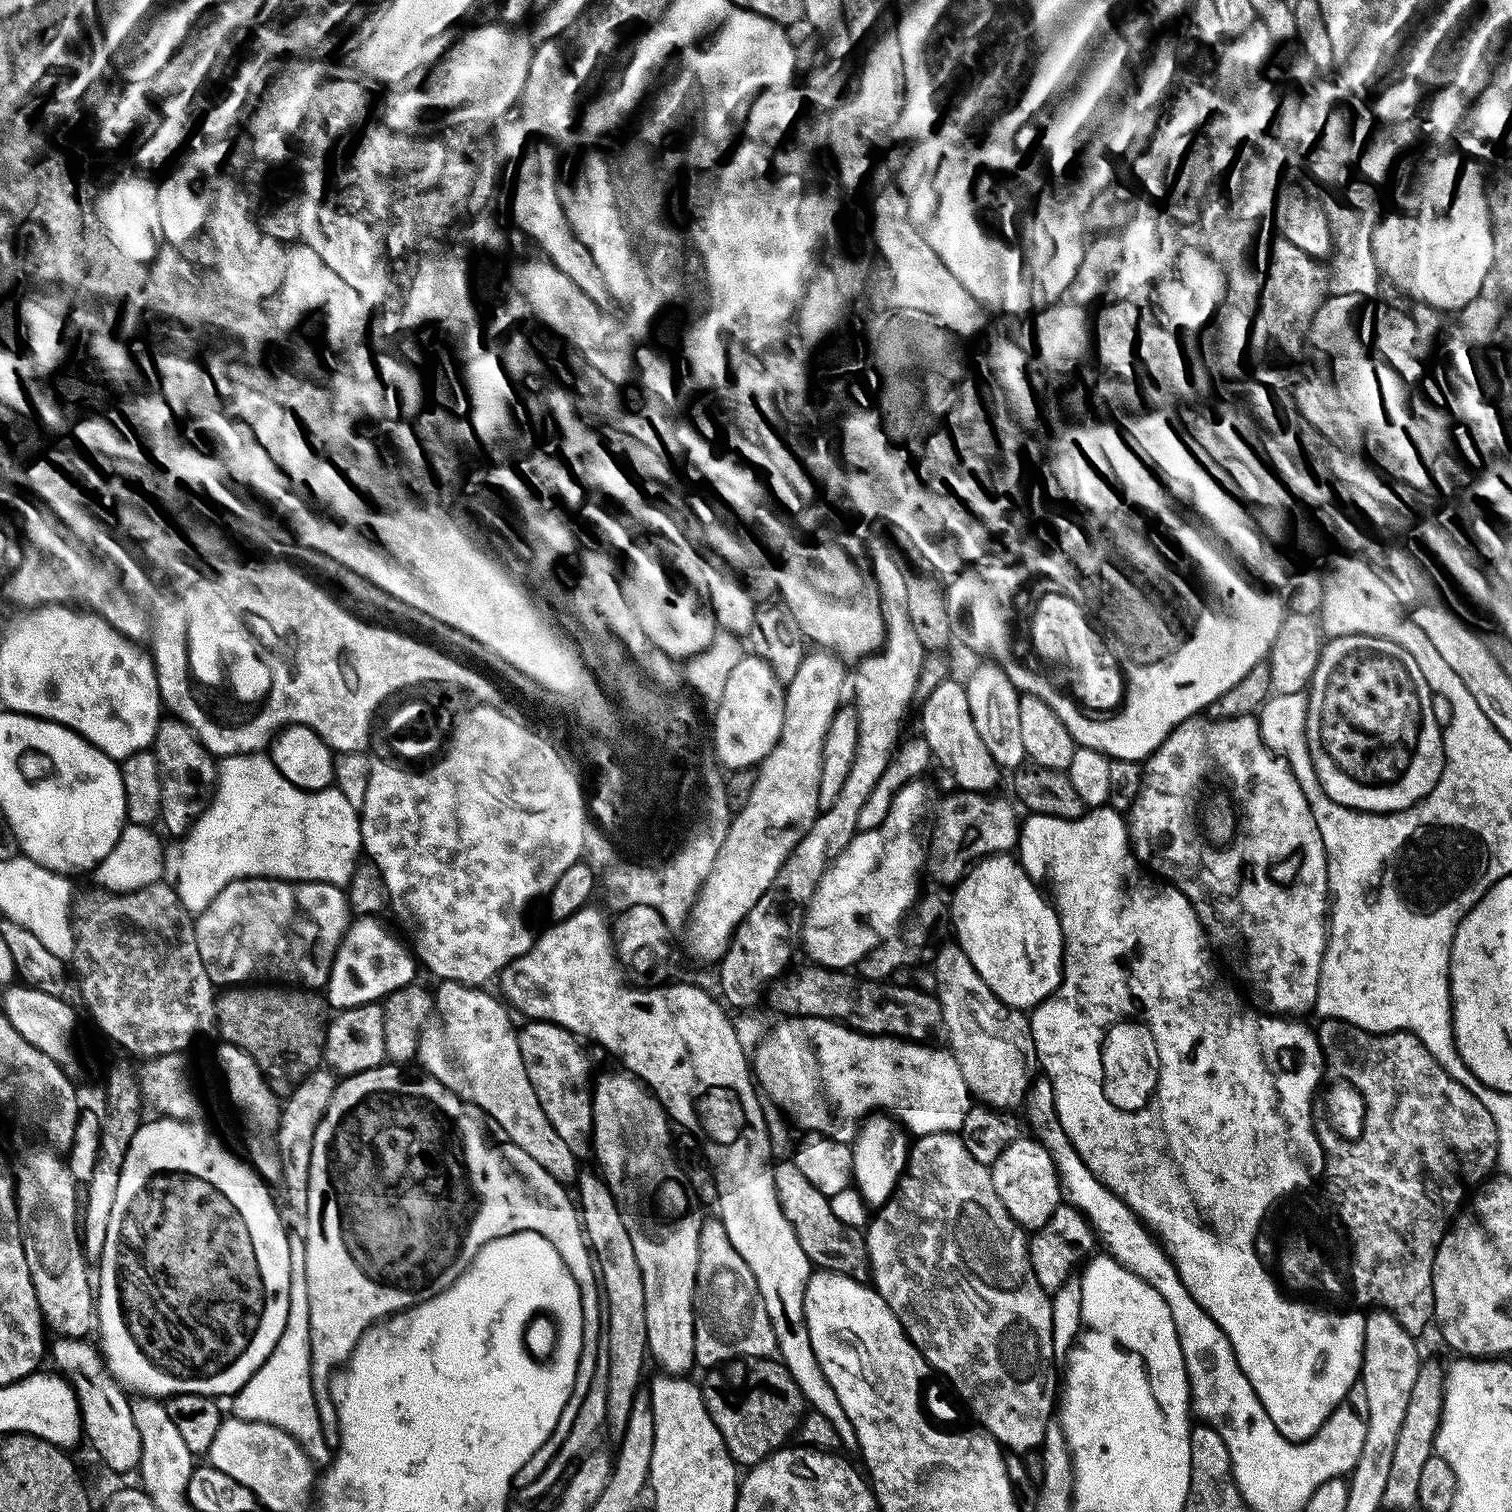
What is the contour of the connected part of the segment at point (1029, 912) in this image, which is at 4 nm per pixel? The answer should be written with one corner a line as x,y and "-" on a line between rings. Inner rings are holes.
1012,854
989,856
970,868
967,876
955,885
950,900
950,916
956,920
955,943
970,958
974,970
990,986
990,990
1011,1008
1031,1010
1041,1004
1060,984
1064,975
1064,935
1059,915
1051,903
1039,892
1037,881
1028,875
1019,859

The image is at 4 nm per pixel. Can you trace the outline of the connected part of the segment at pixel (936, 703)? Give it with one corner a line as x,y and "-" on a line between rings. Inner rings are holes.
951,678
945,679
922,702
921,708
922,712
918,714
923,726
921,737
930,746
933,757
939,763
941,761
949,764
956,786
965,792
991,793
1002,772
990,757
990,752
982,742
973,718
970,717
964,684

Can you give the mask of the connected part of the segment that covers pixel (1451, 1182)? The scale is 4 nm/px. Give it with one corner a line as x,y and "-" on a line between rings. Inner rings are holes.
1324,1018
1319,1022
1320,1044
1324,1047
1324,1056
1328,1061
1325,1062
1324,1068
1322,1067
1322,1083
1315,1089
1312,1097
1312,1126
1324,1152
1324,1168
1332,1168
1332,1176
1340,1176
1340,1184
1336,1184
1340,1192
1336,1192
1336,1200
1340,1200
1340,1212
1344,1212
1348,1228
1352,1228
1352,1240
1356,1240
1356,1288
1360,1288
1360,1293
1354,1297
1355,1303
1372,1304
1368,1306
1389,1312
1400,1323
1402,1330
1412,1332
1415,1329
1417,1333
1424,1332
1434,1320
1432,1275
1436,1251
1440,1240
1450,1227
1450,1221
1465,1203
1464,1191
1471,1184
1479,1185
1485,1178
1491,1177
1497,1167
1498,1126
1494,1126
1490,1110
1486,1110
1486,1106
1482,1106
1482,1102
1478,1102
1478,1098
1474,1098
1474,1094
1470,1094
1466,1086
1462,1086
1442,1065
1436,1063
1434,1054
1430,1054
1430,1050
1426,1050
1423,1042
1412,1033
1390,1032
1367,1036
1360,1029
1353,1028
1342,1020
-
1363,1132
1364,1141
1356,1140

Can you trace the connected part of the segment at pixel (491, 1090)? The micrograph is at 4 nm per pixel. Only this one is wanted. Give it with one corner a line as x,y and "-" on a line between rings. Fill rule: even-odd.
445,980
439,986
441,988
434,992
434,1018
429,1019
420,1036
419,1067
438,1082
442,1082
442,1086
459,1096
465,1104
479,1110
485,1117
488,1115
508,1135
507,1139
526,1150
526,1154
530,1154
530,1158
534,1158
534,1162
538,1162
538,1166
542,1166
546,1174
565,1186
571,1185
578,1175
578,1157
570,1150
570,1146
566,1146
566,1142
562,1142
558,1130
550,1126
550,1118
546,1118
542,1102
538,1102
538,1094
522,1062
520,1038
517,1029
512,1029
512,1020
508,1017
509,1009
503,1004
504,1009
490,993
484,992
488,990
480,986
459,984
453,980

